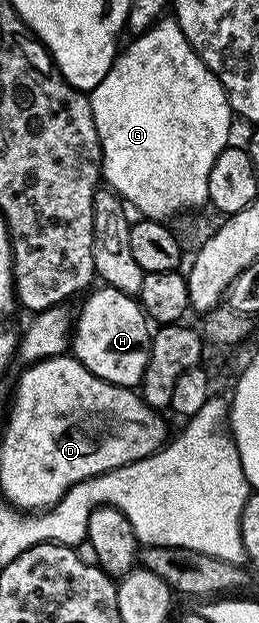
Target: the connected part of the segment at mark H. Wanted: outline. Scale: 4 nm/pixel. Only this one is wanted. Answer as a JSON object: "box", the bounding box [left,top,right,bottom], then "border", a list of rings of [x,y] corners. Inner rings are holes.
{"box":[70,284,153,388],"border":[[[106,284],[98,288],[100,290],[92,289],[82,299],[83,307],[80,308],[79,314],[77,310],[77,317],[73,322],[70,349],[80,364],[89,368],[89,372],[93,372],[101,380],[128,388],[138,387],[149,364],[153,333],[149,319],[132,295]]]}

